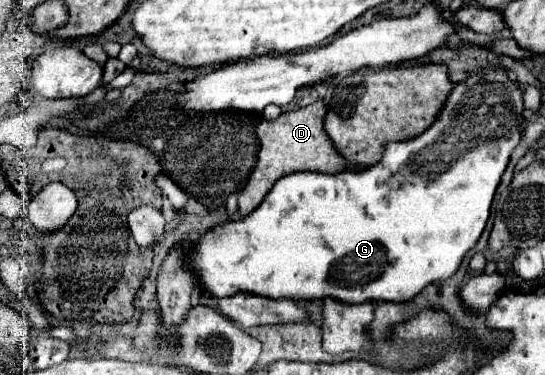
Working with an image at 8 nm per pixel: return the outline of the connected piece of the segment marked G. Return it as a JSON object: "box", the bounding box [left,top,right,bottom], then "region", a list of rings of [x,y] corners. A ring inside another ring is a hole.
{"box":[190,67,524,303],"region":[[[494,67],[482,73],[468,73],[466,81],[456,83],[446,99],[446,105],[438,113],[436,121],[420,135],[412,137],[410,141],[394,141],[384,147],[384,153],[380,161],[372,167],[366,167],[362,171],[340,171],[334,175],[324,173],[290,173],[274,183],[270,193],[264,197],[258,209],[254,209],[248,217],[242,217],[238,221],[230,221],[224,225],[218,225],[210,229],[196,245],[190,255],[190,265],[200,277],[204,289],[214,297],[228,297],[238,291],[248,291],[254,295],[264,295],[270,299],[294,299],[294,301],[312,301],[312,299],[324,299],[334,297],[338,301],[346,303],[364,303],[364,301],[408,301],[416,297],[426,285],[434,281],[444,281],[456,273],[460,267],[464,255],[476,245],[480,239],[486,221],[490,217],[490,205],[492,197],[500,185],[500,179],[508,167],[512,151],[518,147],[524,131],[524,101],[522,101],[522,89],[518,83],[510,81],[508,71],[504,67]],[[428,167],[442,167],[442,173],[436,179],[426,179]]]}

